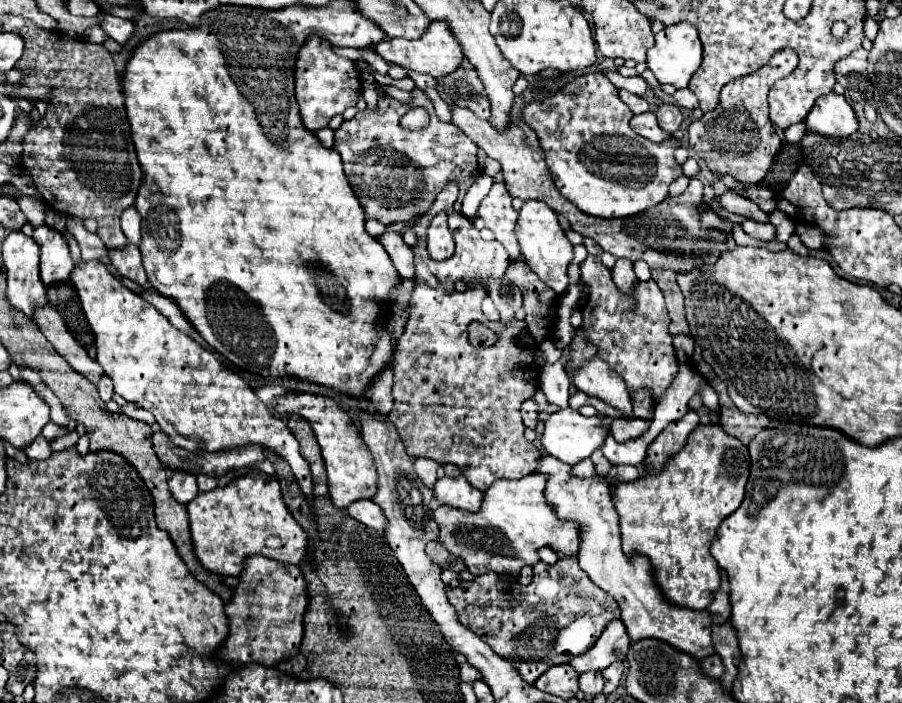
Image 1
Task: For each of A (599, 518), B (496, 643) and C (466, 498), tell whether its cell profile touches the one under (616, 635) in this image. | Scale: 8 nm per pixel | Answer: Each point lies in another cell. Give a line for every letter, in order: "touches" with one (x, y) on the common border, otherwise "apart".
A: touches (625, 629)
B: touches (595, 641)
C: apart

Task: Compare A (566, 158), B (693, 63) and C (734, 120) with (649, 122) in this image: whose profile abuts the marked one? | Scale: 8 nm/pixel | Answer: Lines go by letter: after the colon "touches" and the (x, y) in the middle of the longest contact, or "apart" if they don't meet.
A: touches (644, 136)
B: apart
C: apart

